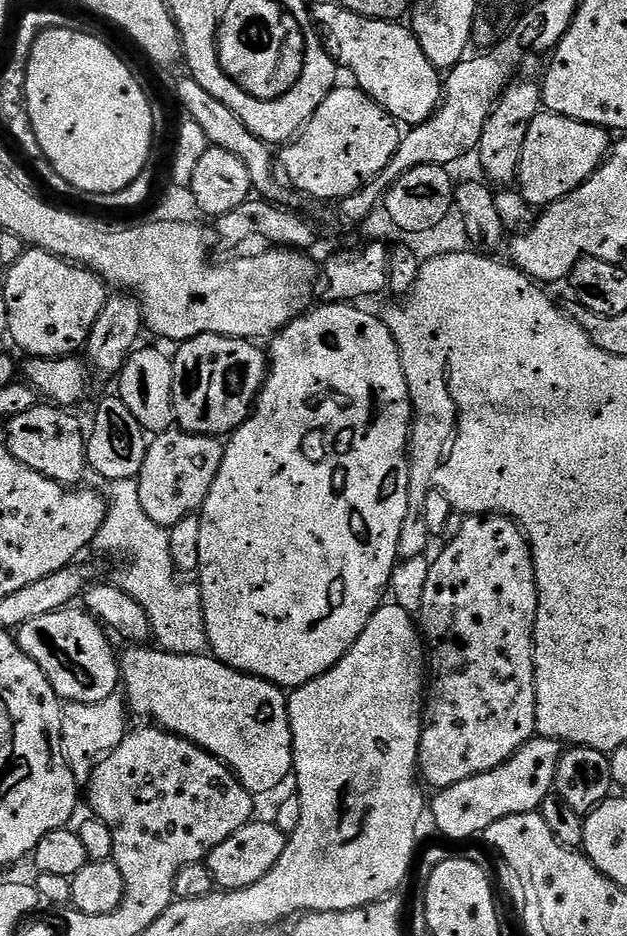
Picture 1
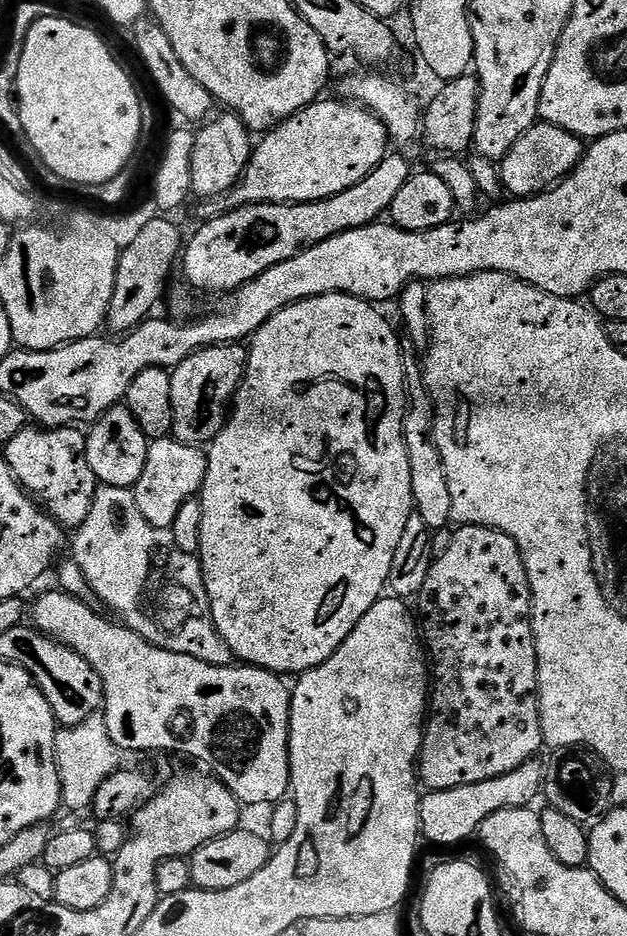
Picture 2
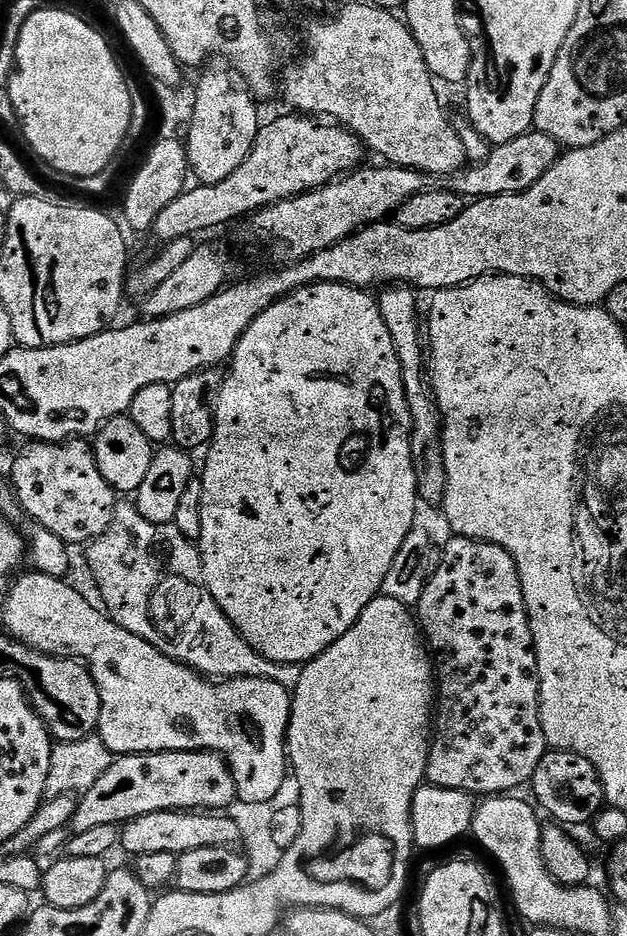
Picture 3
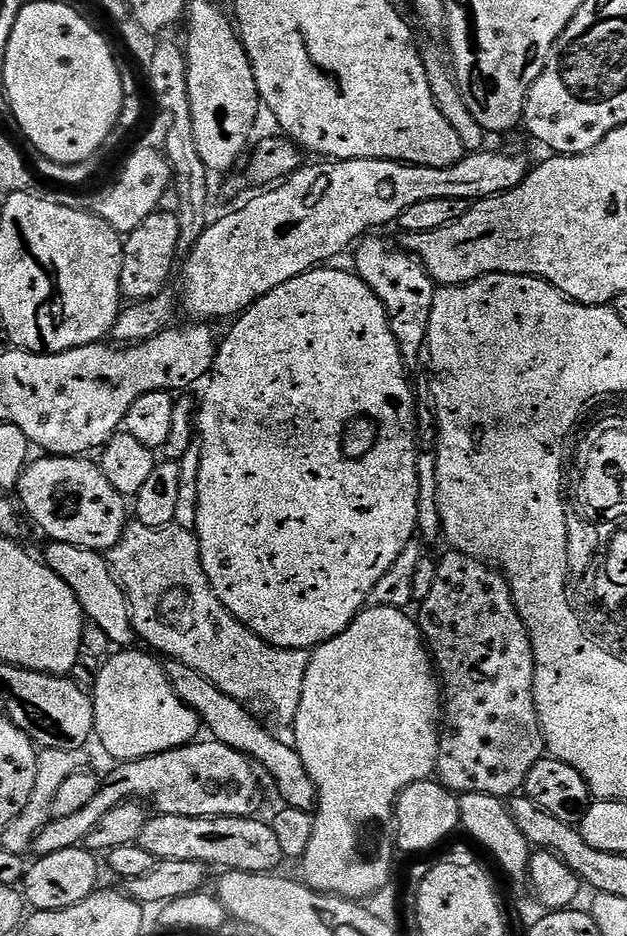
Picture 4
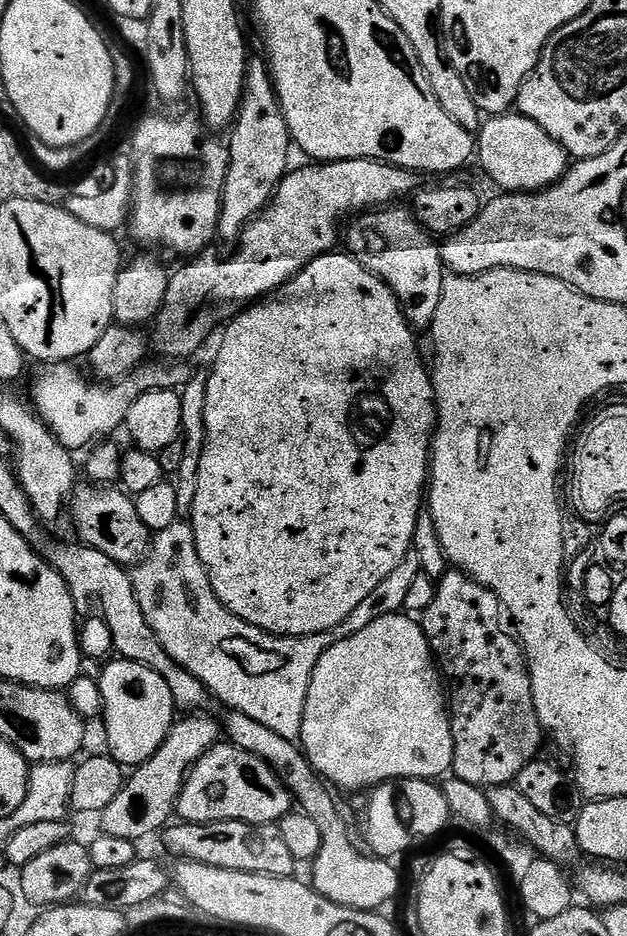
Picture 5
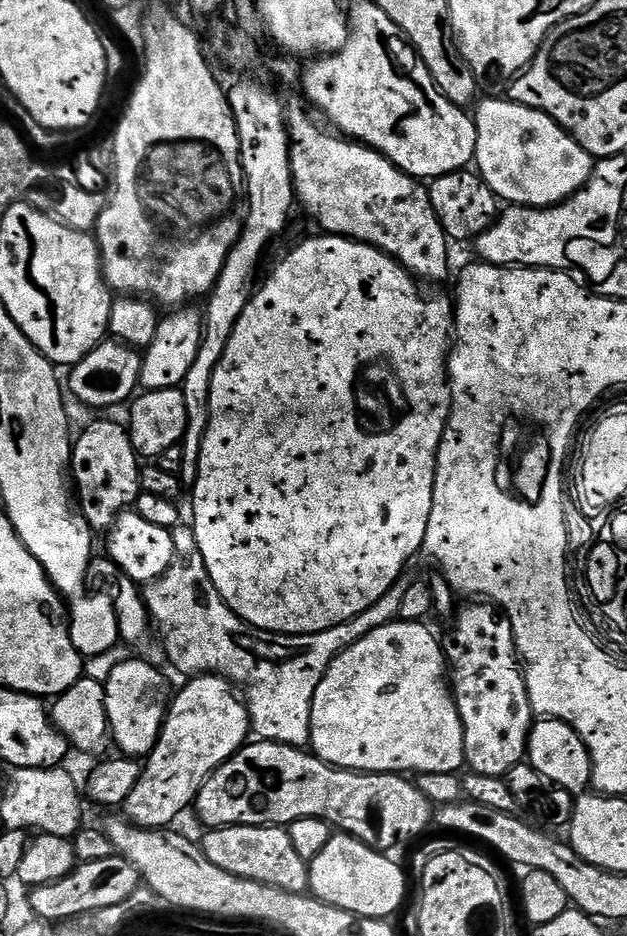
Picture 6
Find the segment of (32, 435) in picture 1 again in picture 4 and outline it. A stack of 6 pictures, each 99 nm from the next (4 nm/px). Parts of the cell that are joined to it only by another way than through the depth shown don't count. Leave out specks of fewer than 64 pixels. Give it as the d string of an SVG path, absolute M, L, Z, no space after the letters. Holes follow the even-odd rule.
M47 454L39 458L41 460L33 459L25 468L18 485L18 500L27 519L31 523L33 520L49 536L49 541L107 553L120 541L130 523L129 501L110 486L95 459Z

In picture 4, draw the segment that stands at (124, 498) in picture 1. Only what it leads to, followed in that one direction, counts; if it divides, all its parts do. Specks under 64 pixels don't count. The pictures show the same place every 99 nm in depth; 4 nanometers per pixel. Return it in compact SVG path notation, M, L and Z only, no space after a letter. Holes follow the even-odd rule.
M132 522L120 541L108 549L106 559L128 599L132 631L149 644L149 649L157 648L152 650L161 657L190 666L235 700L261 700L285 722L295 720L309 653L275 648L228 613L206 578L195 531L175 526L151 528Z

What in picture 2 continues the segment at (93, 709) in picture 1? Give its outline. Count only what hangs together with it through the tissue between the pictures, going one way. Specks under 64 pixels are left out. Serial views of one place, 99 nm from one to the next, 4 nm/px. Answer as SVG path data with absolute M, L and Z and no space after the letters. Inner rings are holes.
M97 714L86 718L73 728L61 727L56 734L54 754L60 779L60 798L65 809L73 808L80 812L91 809L94 798L98 794L98 786L106 782L121 767L122 753L120 747L110 738L110 730L106 726L103 715Z

